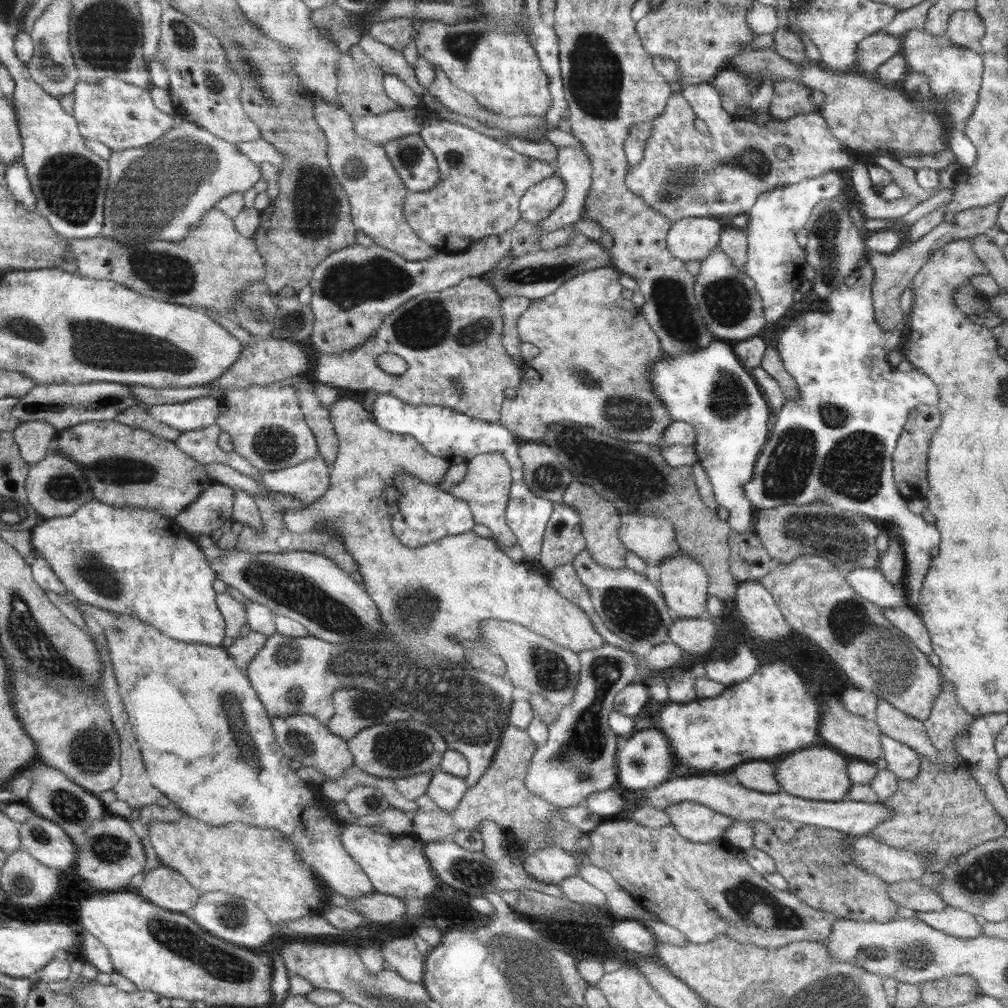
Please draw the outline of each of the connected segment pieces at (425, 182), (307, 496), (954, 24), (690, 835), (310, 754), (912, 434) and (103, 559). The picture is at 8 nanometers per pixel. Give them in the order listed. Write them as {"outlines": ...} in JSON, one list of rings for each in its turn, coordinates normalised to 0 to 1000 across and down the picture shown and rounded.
{"outlines":[[[[405,133],[379,141],[395,175],[408,191],[422,190],[438,177],[431,152],[416,133]]],[[[315,452],[289,464],[259,468],[260,480],[268,487],[292,491],[300,499],[310,499],[327,482],[328,464]]],[[[949,10],[942,15],[938,37],[950,46],[960,46],[976,36],[977,26],[967,10]]],[[[670,796],[660,803],[666,811],[665,817],[679,831],[687,835],[718,833],[719,823],[726,821],[729,813],[691,796]]],[[[296,708],[283,712],[273,711],[269,716],[276,743],[289,754],[296,754],[300,761],[312,760],[317,768],[321,768],[320,776],[339,772],[343,762],[352,759],[344,734],[328,728],[324,719],[319,718],[315,713],[304,708]]],[[[913,401],[903,407],[899,421],[891,434],[885,455],[886,473],[891,488],[900,496],[917,494],[921,484],[923,484],[920,475],[920,452],[925,432],[931,427],[933,419],[935,419],[935,412],[930,402]]],[[[91,494],[69,512],[46,514],[40,522],[36,520],[31,526],[31,539],[33,549],[46,554],[52,566],[76,596],[113,608],[129,608],[177,636],[218,642],[226,635],[222,612],[213,594],[215,589],[210,583],[214,569],[189,531],[153,506],[107,502]]]]}

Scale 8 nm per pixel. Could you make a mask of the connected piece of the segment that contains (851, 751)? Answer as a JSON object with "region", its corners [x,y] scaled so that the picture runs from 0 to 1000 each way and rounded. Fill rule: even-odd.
{"region":[[[825,690],[817,696],[817,701],[813,699],[814,712],[811,726],[823,740],[834,744],[839,749],[850,750],[853,754],[867,756],[876,751],[874,740],[874,724],[866,712],[859,713],[855,710],[844,708],[838,699],[833,696],[833,692]]]}

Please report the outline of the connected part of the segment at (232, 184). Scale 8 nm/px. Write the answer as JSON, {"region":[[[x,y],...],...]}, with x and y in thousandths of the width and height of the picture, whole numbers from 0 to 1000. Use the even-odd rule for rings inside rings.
{"region":[[[185,120],[173,122],[173,126],[169,127],[168,130],[165,130],[165,133],[142,146],[110,150],[109,157],[106,160],[108,161],[108,179],[107,188],[104,191],[102,228],[100,234],[111,237],[117,240],[117,242],[121,242],[121,244],[135,244],[135,242],[159,238],[179,240],[179,238],[185,237],[186,234],[189,232],[189,229],[201,218],[201,215],[208,208],[213,207],[215,201],[220,199],[220,196],[231,191],[241,192],[245,188],[248,188],[256,179],[260,178],[260,170],[258,170],[257,164],[252,160],[249,160],[246,155],[242,154],[233,143],[220,139],[220,137],[216,137],[216,135],[212,135],[208,130],[202,129],[191,121]]]}

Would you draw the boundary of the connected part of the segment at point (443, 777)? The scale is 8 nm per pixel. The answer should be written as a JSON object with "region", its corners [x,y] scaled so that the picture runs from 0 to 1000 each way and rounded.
{"region":[[[436,762],[430,765],[422,788],[425,788],[441,808],[447,808],[452,805],[452,802],[455,802],[462,782],[463,778],[460,772],[448,770]]]}

